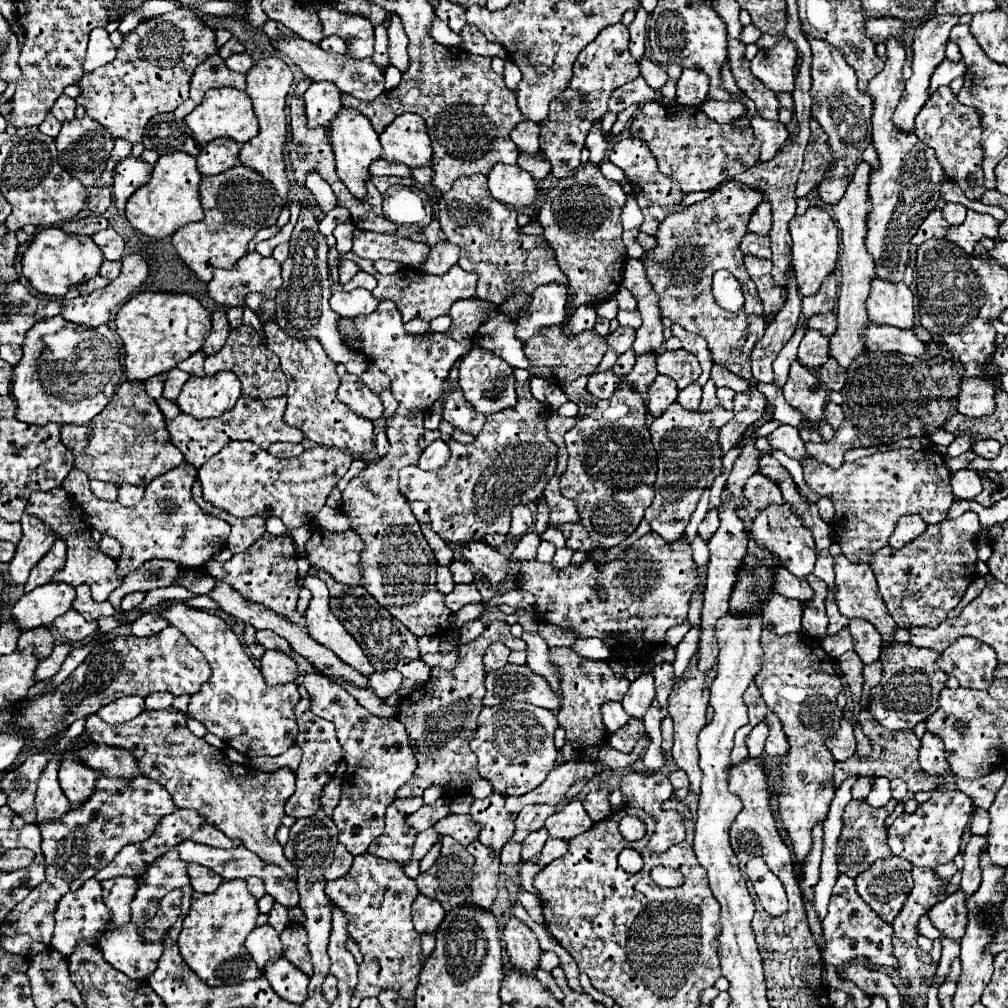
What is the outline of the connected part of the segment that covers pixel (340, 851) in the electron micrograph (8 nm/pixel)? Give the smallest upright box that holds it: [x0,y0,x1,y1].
[324,845,354,881]

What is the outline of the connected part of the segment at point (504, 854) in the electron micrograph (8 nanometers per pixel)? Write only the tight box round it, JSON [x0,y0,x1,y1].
[500,843,522,865]

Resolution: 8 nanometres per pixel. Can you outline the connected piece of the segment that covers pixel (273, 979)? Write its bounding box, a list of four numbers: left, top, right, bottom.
[264,957,308,1003]

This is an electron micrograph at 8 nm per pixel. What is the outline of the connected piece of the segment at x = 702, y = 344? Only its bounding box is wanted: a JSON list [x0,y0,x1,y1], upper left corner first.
[670,324,712,385]

